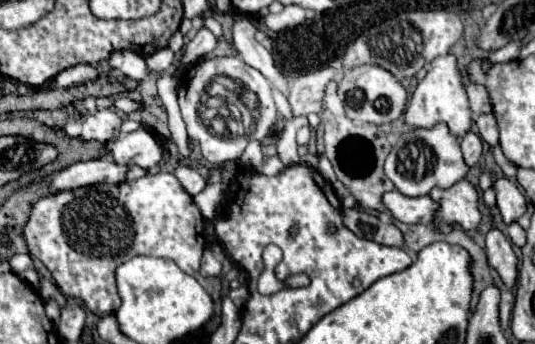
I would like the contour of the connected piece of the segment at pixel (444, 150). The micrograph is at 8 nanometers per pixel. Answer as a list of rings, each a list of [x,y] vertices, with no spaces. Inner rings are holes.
[[[445,123],[435,125],[433,129],[409,129],[401,133],[385,161],[385,175],[395,183],[397,191],[407,197],[429,195],[433,187],[449,189],[457,181],[465,179],[469,169],[471,167],[465,165],[461,153],[459,137],[453,137]]]

